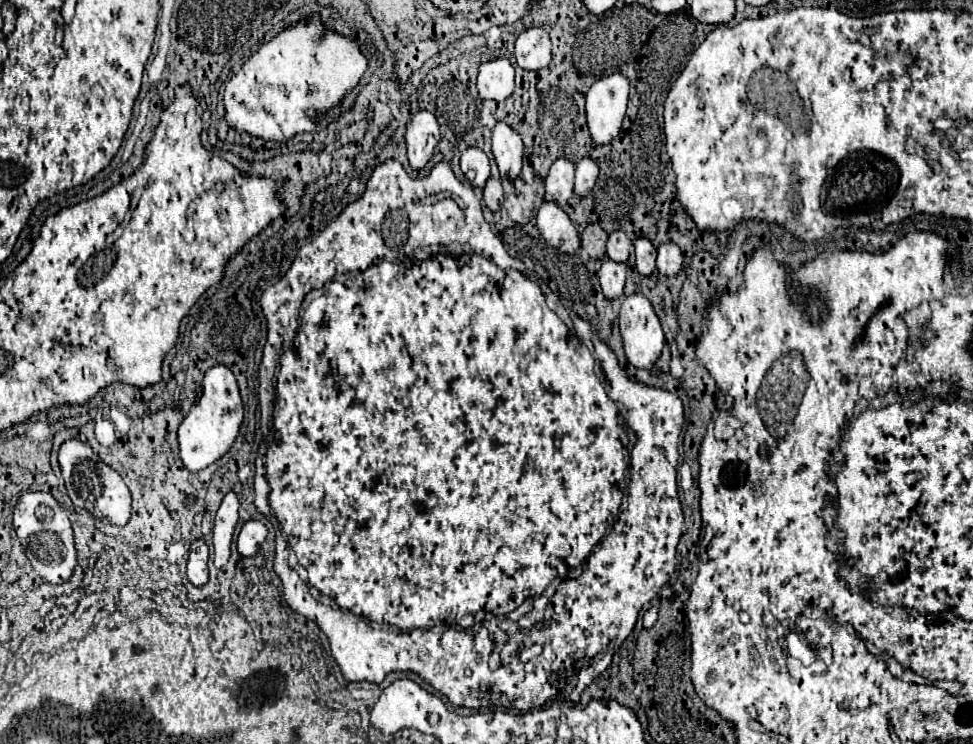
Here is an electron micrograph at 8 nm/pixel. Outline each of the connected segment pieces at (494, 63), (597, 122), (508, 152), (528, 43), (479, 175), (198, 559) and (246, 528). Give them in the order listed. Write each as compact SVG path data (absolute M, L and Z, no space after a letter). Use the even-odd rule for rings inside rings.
M499 57L491 59L487 63L481 63L479 75L477 75L477 91L481 99L493 99L503 101L513 93L513 65L509 59Z
M621 73L607 75L595 81L587 93L587 127L597 145L617 137L629 97L629 81Z
M499 121L493 129L493 157L497 161L499 173L513 181L521 173L521 157L523 157L523 141L521 135L509 127L505 121Z
M531 27L519 33L515 41L517 65L527 71L537 71L549 65L551 61L551 41L545 29Z
M467 147L461 153L461 171L473 187L485 187L489 177L489 157L479 147Z
M203 539L193 541L187 561L187 577L195 587L201 587L207 583L207 545Z
M247 521L243 527L241 527L241 533L237 537L237 551L243 555L243 557L251 557L257 553L259 545L265 541L267 537L267 529L263 523L259 521Z

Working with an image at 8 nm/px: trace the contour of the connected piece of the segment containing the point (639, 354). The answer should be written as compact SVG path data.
M641 293L627 295L619 313L619 327L629 363L649 369L665 345L663 329L651 301Z

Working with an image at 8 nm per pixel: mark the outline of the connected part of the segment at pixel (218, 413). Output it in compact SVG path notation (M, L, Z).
M215 365L205 371L201 381L201 397L193 403L191 411L179 425L179 455L189 471L201 471L219 457L223 457L233 445L239 425L243 421L243 401L237 381L229 367Z

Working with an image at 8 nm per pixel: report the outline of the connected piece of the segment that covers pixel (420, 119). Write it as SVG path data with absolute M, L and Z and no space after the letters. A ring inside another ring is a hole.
M417 111L407 125L405 141L409 165L417 171L423 169L439 143L439 123L435 115L429 111Z

